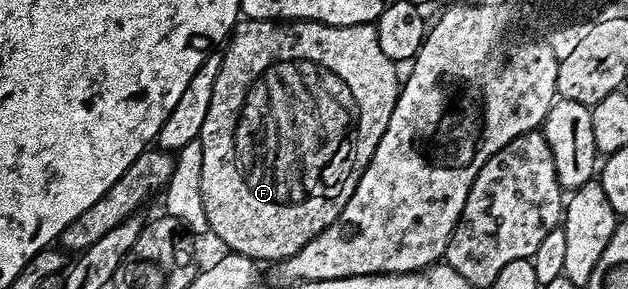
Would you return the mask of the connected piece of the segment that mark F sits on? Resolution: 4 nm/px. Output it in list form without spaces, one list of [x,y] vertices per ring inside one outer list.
[[[296,19],[238,20],[221,53],[219,75],[215,75],[215,91],[211,91],[211,107],[207,107],[207,119],[203,119],[199,138],[203,147],[202,197],[209,233],[217,236],[226,245],[226,250],[250,257],[255,263],[276,263],[295,255],[304,245],[311,243],[319,231],[335,223],[335,219],[339,219],[339,211],[343,211],[347,199],[351,199],[367,163],[375,155],[375,147],[379,147],[383,131],[387,131],[391,111],[395,111],[395,103],[401,93],[402,82],[399,77],[397,81],[397,69],[395,62],[383,55],[383,47],[379,47],[377,26],[373,23],[325,25],[321,21]]]

